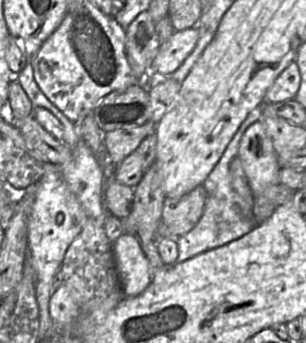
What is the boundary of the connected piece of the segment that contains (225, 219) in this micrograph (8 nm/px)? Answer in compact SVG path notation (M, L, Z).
M255 107L239 126L235 135L220 157L219 161L216 163L204 181L203 186L206 190L207 197L204 211L200 220L188 233L179 237L175 237L178 247L177 262L183 262L197 254L237 240L249 233L257 226L258 223L254 219L244 218L239 213L239 209L236 203L236 193L232 187L231 177L229 173L229 165L235 157L238 157L239 144L246 129L251 124L261 119L262 107Z

